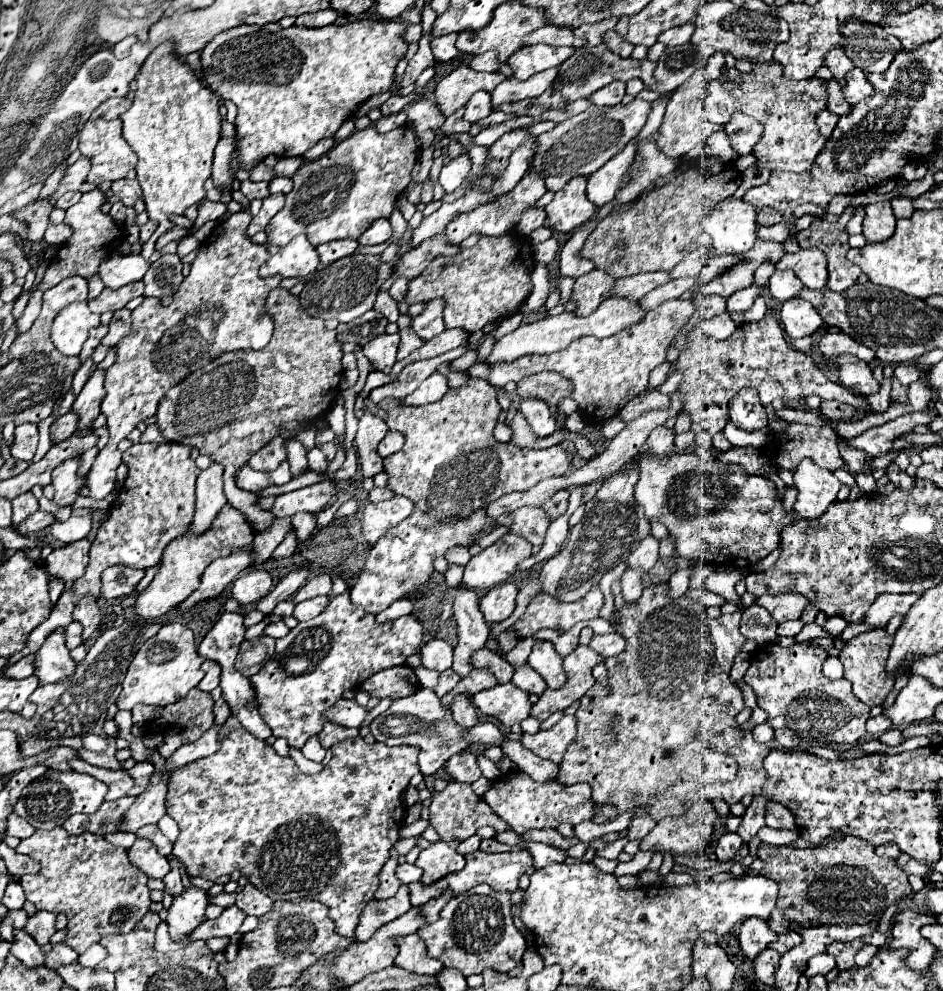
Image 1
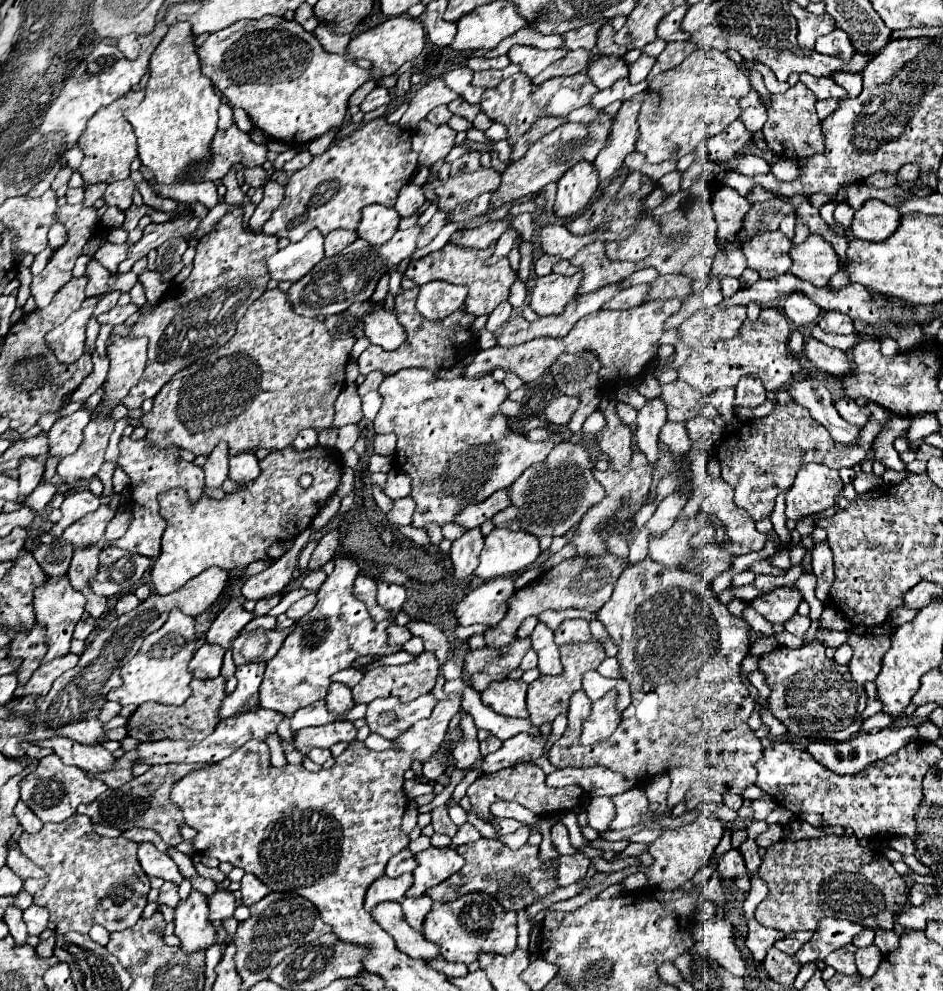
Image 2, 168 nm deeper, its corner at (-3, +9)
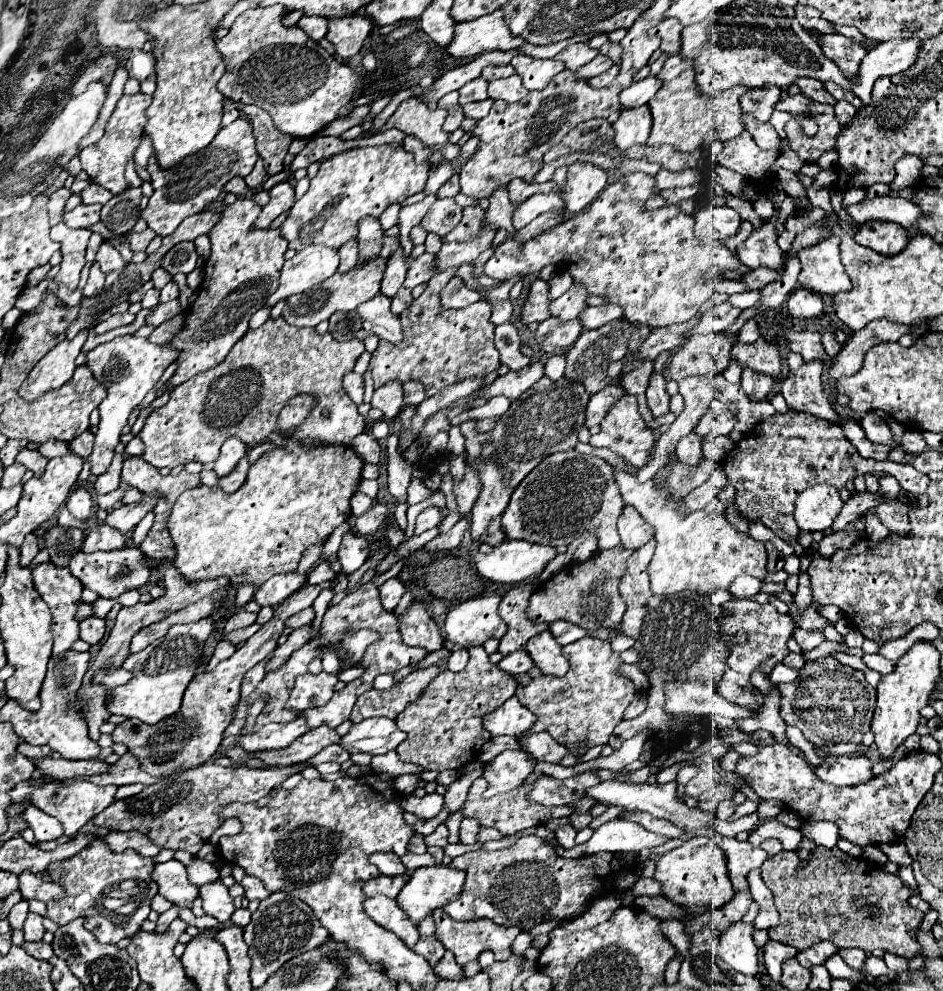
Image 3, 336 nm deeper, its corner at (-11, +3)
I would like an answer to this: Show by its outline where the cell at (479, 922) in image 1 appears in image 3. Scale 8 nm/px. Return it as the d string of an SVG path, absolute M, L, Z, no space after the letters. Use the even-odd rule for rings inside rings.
M441 909L433 911L433 919L437 923L435 937L443 943L445 949L449 949L449 951L455 953L455 959L457 959L459 965L465 965L469 961L477 961L479 953L483 953L483 951L493 951L497 961L509 959L509 955L511 955L511 943L521 933L519 927L501 927L501 925L495 925L493 921L455 921L455 919L451 919Z

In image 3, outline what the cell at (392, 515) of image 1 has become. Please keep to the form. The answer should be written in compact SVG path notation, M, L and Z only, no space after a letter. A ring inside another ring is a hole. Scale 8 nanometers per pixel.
M433 505L433 507L423 509L423 511L419 513L419 517L417 517L417 523L415 523L415 535L421 535L423 531L441 525L443 519L445 519L445 515L443 515L443 511L441 511L439 507Z

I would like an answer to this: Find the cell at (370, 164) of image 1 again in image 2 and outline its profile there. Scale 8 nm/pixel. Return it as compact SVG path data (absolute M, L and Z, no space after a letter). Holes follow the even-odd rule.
M377 117L363 123L339 143L333 143L325 153L313 157L307 167L289 177L285 199L263 225L263 233L299 241L311 229L319 229L321 235L335 229L355 231L361 221L361 211L367 205L395 205L399 189L411 181L417 167L419 153L411 147L411 133L399 125L387 123L383 117Z

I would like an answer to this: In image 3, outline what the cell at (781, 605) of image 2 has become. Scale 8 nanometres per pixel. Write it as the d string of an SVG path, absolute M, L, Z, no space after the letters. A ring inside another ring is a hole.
M729 599L727 603L721 605L721 609L723 609L721 639L729 645L729 657L727 657L725 675L721 677L719 683L715 683L715 689L727 701L731 701L739 707L745 707L749 711L759 711L763 703L755 695L755 691L759 691L759 687L755 687L751 683L751 673L755 669L761 669L765 675L769 675L771 669L789 653L787 641L789 641L791 631L795 627L793 619L789 615L777 613L771 603L759 605L753 599ZM739 631L743 631L747 635L747 641L745 643L731 643L731 639Z

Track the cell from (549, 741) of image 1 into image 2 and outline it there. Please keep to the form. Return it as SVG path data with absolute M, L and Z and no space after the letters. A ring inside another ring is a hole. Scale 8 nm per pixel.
M519 733L507 741L503 741L499 751L485 755L481 769L483 769L483 773L495 773L503 767L511 767L521 761L537 759L543 755L547 741L549 741L549 735L543 735L543 733L539 733L535 737L529 733Z

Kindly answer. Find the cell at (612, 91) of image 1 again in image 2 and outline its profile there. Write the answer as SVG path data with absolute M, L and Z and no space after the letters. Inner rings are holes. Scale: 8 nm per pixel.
M609 55L609 57L601 57L601 61L597 61L597 65L591 65L587 69L587 75L591 77L591 81L595 83L597 89L609 89L609 87L613 87L615 81L629 75L629 65L621 57Z

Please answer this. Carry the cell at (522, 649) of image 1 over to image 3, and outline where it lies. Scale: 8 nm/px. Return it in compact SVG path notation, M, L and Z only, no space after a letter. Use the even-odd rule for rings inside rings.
M471 647L469 663L463 671L453 673L443 669L433 683L421 691L419 699L409 703L409 707L405 707L405 711L395 719L397 727L407 733L407 739L397 747L399 759L429 771L459 771L475 761L481 747L491 739L483 727L483 717L513 697L515 689L517 681L493 665L483 647Z

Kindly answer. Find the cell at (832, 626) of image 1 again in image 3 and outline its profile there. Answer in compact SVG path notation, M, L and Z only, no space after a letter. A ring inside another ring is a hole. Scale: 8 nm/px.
M807 661L793 683L777 687L781 693L781 717L787 725L803 731L805 739L813 745L835 743L861 743L871 727L875 711L875 687L871 687L863 673L857 669L827 671L819 661Z

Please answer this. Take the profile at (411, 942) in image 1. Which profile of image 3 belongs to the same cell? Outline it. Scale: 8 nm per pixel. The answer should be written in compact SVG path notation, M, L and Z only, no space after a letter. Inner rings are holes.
M375 895L375 897L365 897L363 907L367 915L377 921L381 927L393 931L397 937L403 939L407 947L413 947L419 939L417 927L409 921L405 911L397 905L395 899L389 899L385 895Z

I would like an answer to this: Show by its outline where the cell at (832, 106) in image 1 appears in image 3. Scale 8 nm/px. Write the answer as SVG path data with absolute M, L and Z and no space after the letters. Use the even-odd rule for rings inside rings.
M795 79L795 85L801 89L801 93L809 99L819 99L819 95L825 95L823 85L817 79Z

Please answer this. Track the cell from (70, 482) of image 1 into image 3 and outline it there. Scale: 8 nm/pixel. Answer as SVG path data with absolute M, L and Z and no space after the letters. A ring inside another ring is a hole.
M123 335L115 337L109 343L103 343L87 353L87 367L91 369L97 383L105 383L107 387L107 399L99 405L101 421L99 431L95 435L95 447L91 457L87 459L91 463L91 473L101 475L107 471L115 445L119 443L121 429L127 425L129 413L143 401L143 397L157 385L165 369L177 359L177 351L169 345L153 345L149 339L141 339L135 335Z

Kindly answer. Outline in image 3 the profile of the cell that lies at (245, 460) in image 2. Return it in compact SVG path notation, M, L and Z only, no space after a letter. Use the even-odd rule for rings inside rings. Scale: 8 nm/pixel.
M241 459L229 475L219 477L219 485L221 485L221 489L223 489L225 493L233 493L233 491L237 491L237 489L245 483L247 471L249 471L249 461L247 461L247 459Z

